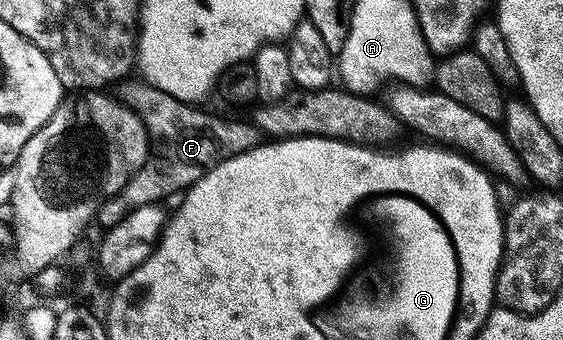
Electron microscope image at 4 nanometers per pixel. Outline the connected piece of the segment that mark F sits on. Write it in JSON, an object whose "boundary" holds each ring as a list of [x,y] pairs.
{"boundary":[[[135,81],[122,87],[118,97],[142,120],[155,156],[149,157],[146,168],[134,172],[131,180],[97,210],[95,221],[101,222],[104,228],[118,224],[118,220],[134,212],[134,208],[160,204],[171,194],[179,195],[195,184],[207,170],[242,152],[250,152],[262,142],[262,131],[255,121],[239,122],[236,118],[207,114],[200,110],[204,108],[199,105],[178,100],[170,96],[170,92],[162,92],[146,81]]]}

